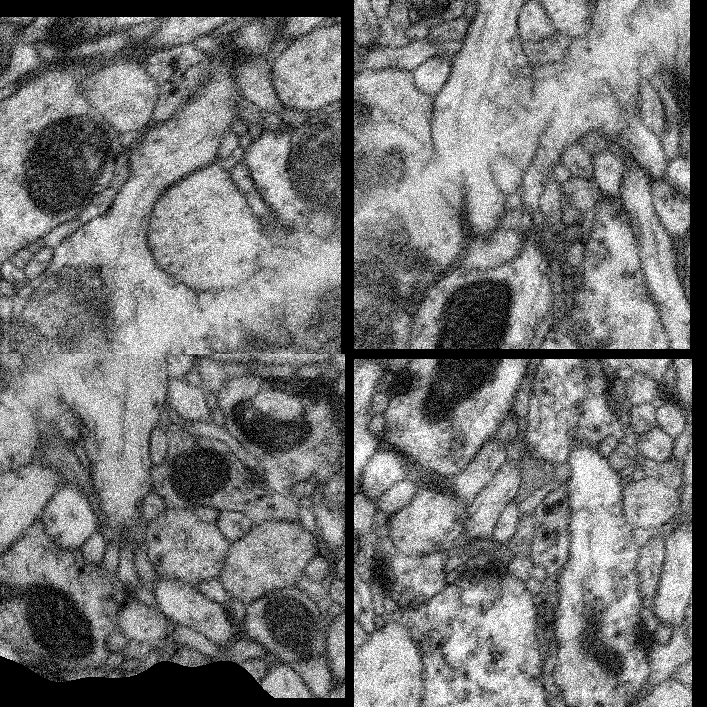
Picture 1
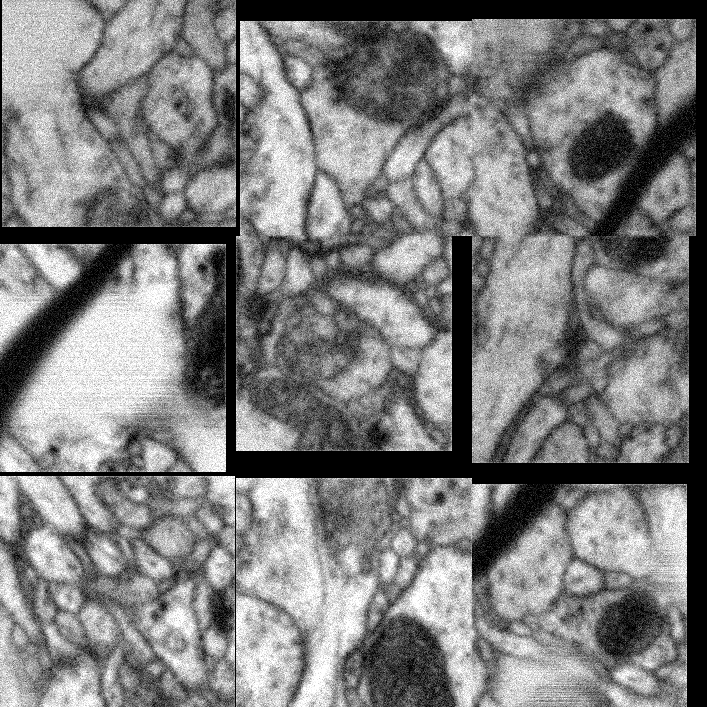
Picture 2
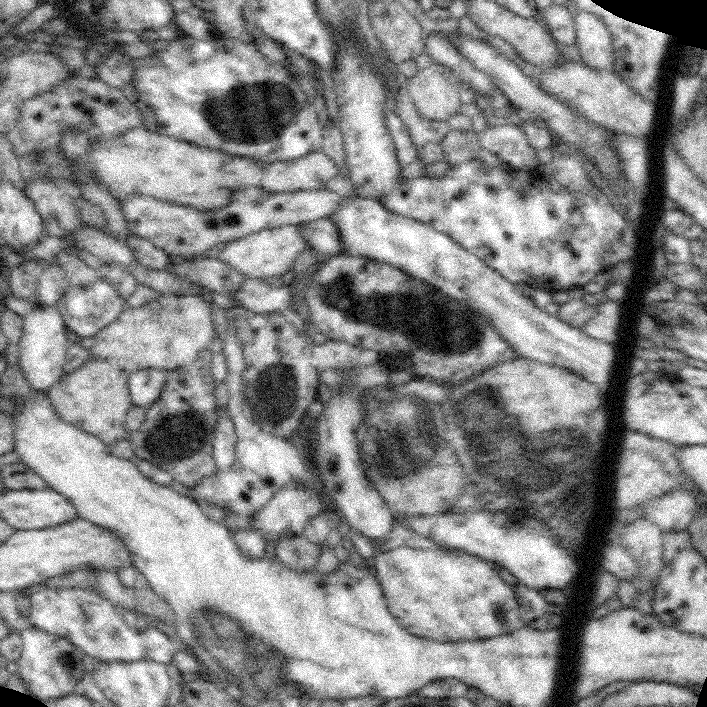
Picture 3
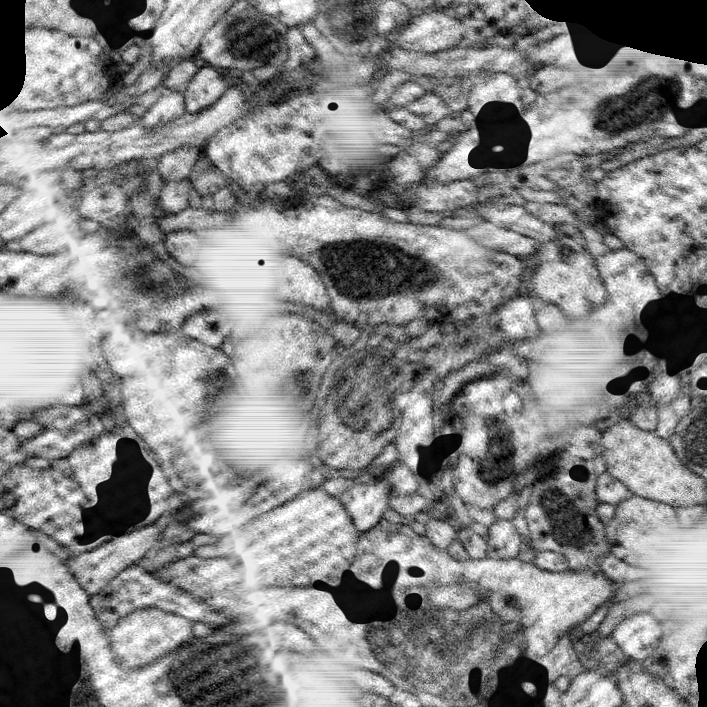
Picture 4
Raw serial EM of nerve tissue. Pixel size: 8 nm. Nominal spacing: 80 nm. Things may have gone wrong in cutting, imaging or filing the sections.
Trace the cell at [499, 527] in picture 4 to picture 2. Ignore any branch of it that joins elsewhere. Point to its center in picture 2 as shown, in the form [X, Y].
[636, 679]

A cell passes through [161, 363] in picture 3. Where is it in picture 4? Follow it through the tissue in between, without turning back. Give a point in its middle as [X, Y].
[645, 463]

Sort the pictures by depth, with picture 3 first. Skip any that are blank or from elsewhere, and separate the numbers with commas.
3, 2, 1, 4

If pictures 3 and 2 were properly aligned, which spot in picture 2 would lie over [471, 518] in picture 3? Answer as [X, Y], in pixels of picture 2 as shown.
[383, 410]

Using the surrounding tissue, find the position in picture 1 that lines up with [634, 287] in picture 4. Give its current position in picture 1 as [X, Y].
[412, 580]

